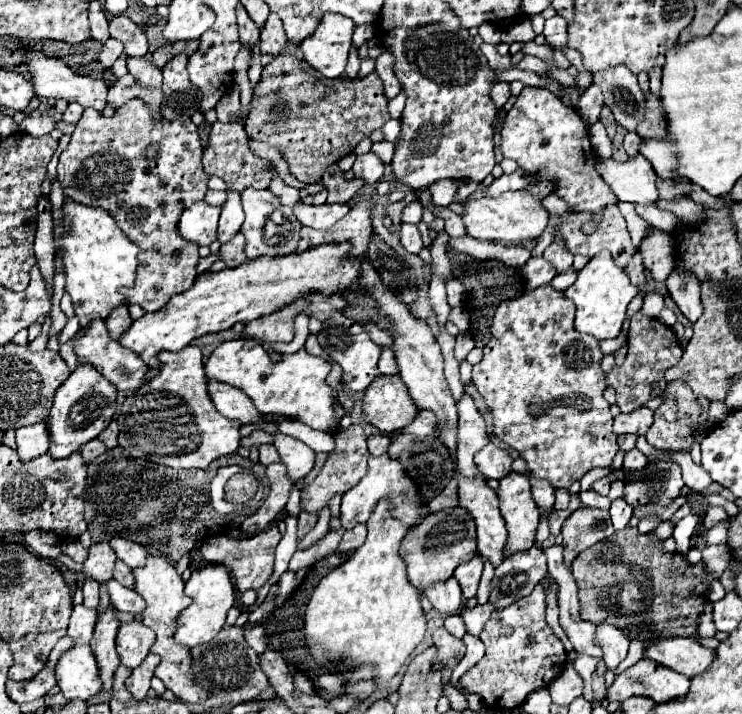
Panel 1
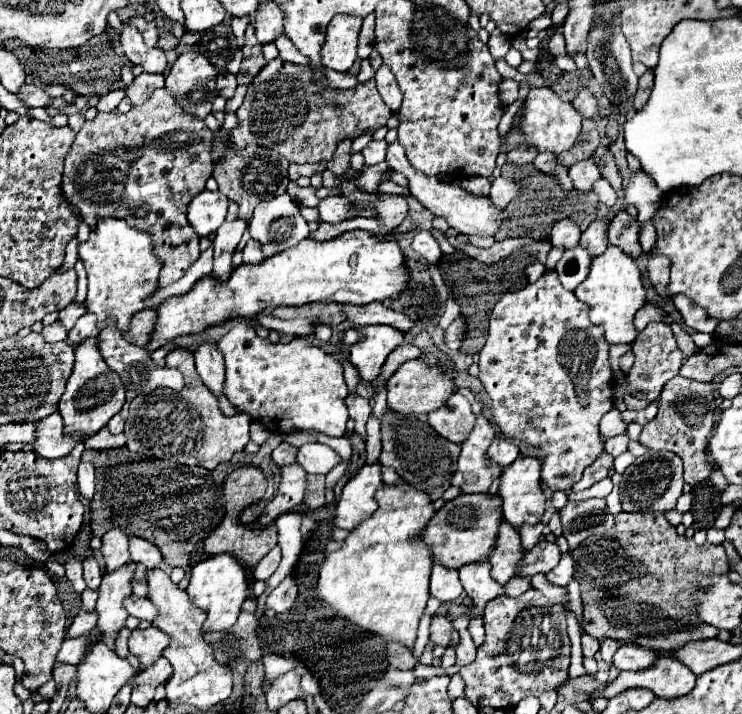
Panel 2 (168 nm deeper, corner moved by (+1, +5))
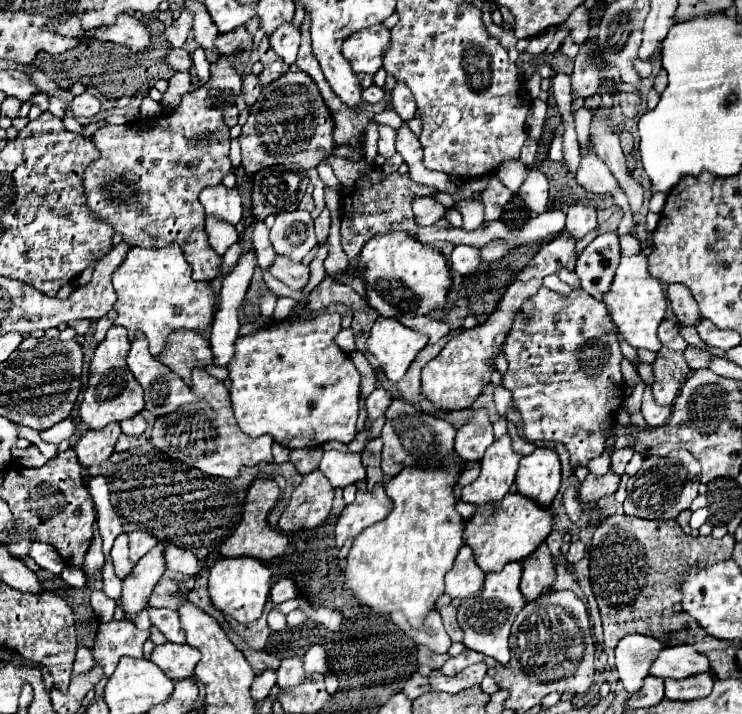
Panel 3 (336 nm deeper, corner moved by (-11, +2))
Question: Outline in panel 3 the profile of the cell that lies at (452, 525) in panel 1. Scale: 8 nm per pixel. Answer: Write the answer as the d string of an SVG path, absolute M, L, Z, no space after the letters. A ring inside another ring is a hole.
M506 494L502 504L480 504L470 520L464 520L464 544L474 552L474 560L484 572L500 572L508 562L530 556L552 530L548 508L536 506L522 494Z

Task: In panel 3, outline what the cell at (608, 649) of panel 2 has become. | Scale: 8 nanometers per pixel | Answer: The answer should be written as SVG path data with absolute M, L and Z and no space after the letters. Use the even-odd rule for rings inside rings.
M630 634L618 642L616 668L630 694L640 690L644 676L648 676L648 664L652 664L652 658L656 658L662 648L664 646L656 638L642 634Z

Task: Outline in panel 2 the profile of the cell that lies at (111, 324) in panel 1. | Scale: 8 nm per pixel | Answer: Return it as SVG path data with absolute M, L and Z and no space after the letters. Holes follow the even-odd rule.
M146 309L138 315L132 317L132 325L130 331L124 333L126 341L138 345L138 347L146 347L150 337L152 337L152 327L156 325L156 311L154 309Z

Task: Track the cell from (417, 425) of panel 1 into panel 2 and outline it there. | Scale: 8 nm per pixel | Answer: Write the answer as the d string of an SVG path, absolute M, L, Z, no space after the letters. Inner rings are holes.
M454 393L444 407L428 415L428 423L448 441L452 443L464 443L468 439L468 433L476 425L476 415L472 413L472 407L468 399L460 393Z

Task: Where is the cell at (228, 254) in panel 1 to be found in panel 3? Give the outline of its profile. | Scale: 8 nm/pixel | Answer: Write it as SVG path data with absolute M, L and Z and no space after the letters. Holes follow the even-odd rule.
M280 254L276 256L274 264L268 270L274 278L282 280L292 290L302 290L310 276L308 266L304 266L302 262L292 262L292 260L288 260L288 256L280 256Z

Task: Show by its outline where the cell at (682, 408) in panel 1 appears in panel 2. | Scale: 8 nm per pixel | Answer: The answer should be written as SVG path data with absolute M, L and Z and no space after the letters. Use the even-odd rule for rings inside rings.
M676 375L666 383L664 393L660 393L658 415L642 429L638 441L654 451L668 449L678 453L684 461L684 481L688 485L698 485L714 471L714 465L708 459L708 439L716 423L716 409L716 389L712 383L700 383Z

